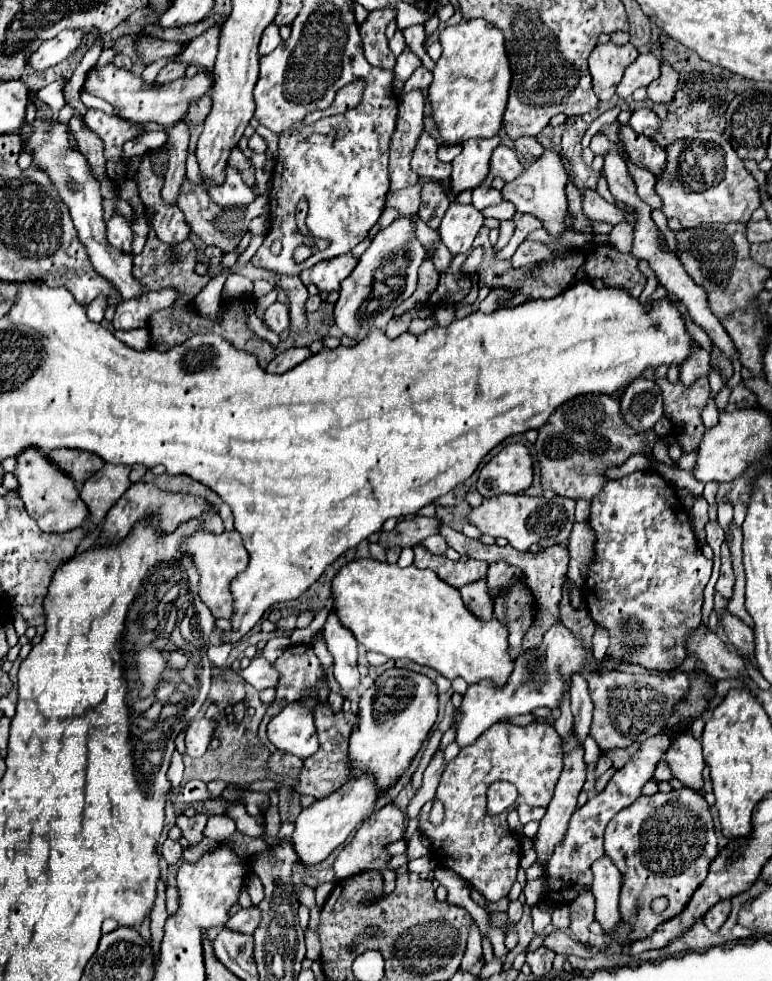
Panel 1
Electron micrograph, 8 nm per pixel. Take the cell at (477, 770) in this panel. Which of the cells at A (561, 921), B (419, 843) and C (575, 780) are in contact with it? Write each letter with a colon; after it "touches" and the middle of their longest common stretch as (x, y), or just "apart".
A: apart
B: touches (426, 837)
C: touches (560, 774)

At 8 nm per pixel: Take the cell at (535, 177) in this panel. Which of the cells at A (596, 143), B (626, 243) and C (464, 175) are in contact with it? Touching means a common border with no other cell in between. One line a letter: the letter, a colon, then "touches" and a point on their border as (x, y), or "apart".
A: apart
B: apart
C: apart

